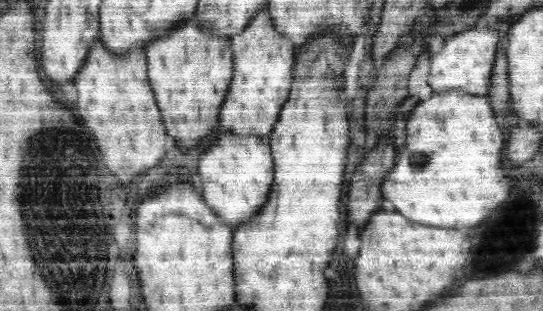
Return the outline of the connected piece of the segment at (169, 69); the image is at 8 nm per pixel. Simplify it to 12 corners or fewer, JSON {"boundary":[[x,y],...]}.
{"boundary":[[191,22],[147,46],[181,148],[217,126],[231,38]]}

